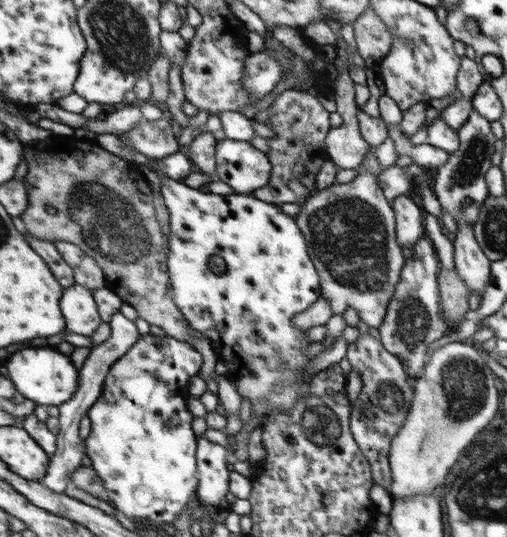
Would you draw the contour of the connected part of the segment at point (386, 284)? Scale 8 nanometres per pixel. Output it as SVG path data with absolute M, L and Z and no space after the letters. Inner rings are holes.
M367 145L357 168L361 170L353 180L314 191L292 219L307 241L309 259L319 273L320 296L329 304L331 313L337 315L346 307L353 307L361 322L377 329L394 297L404 265L393 233L394 211L379 191L377 175L362 167L370 151L371 146Z

